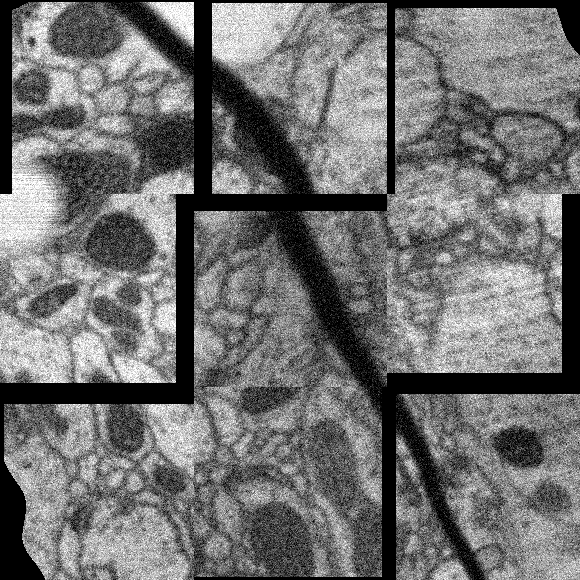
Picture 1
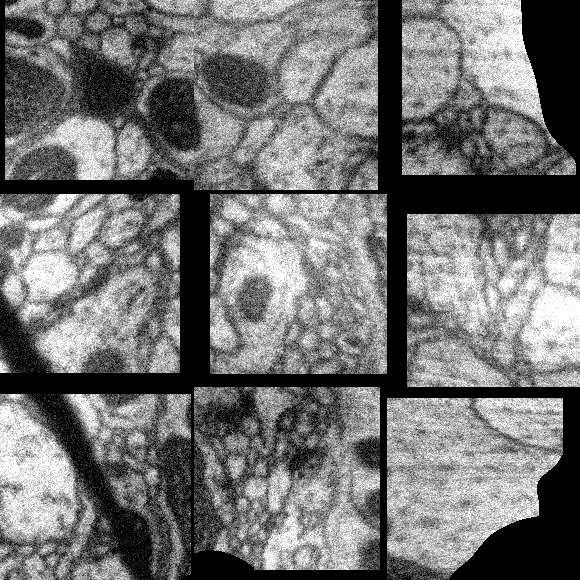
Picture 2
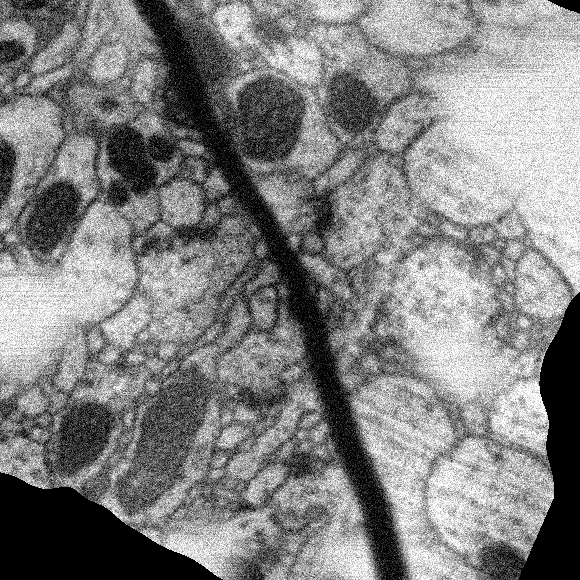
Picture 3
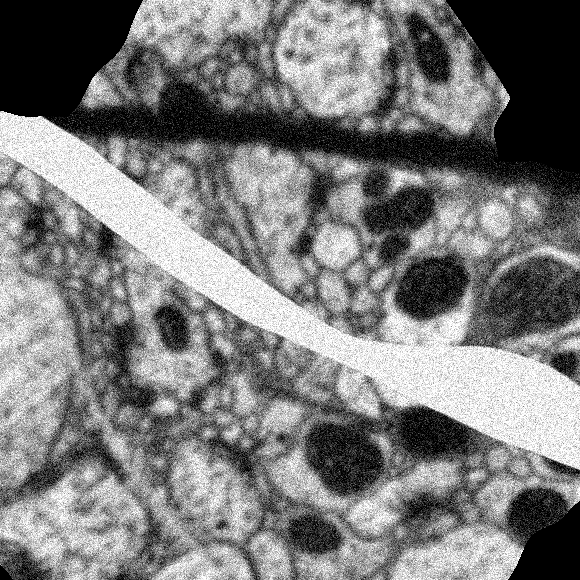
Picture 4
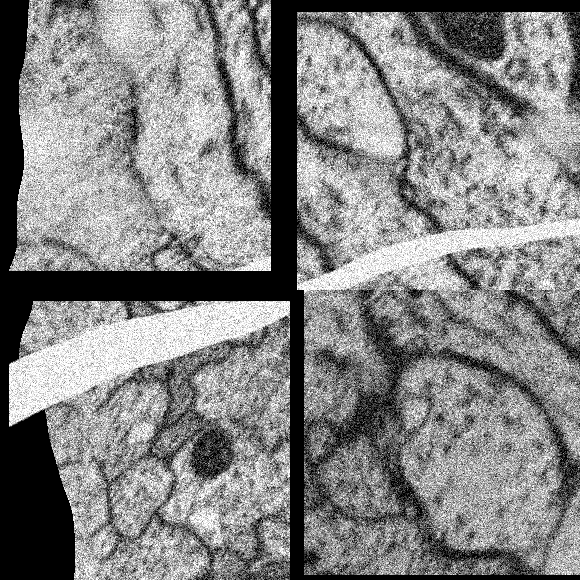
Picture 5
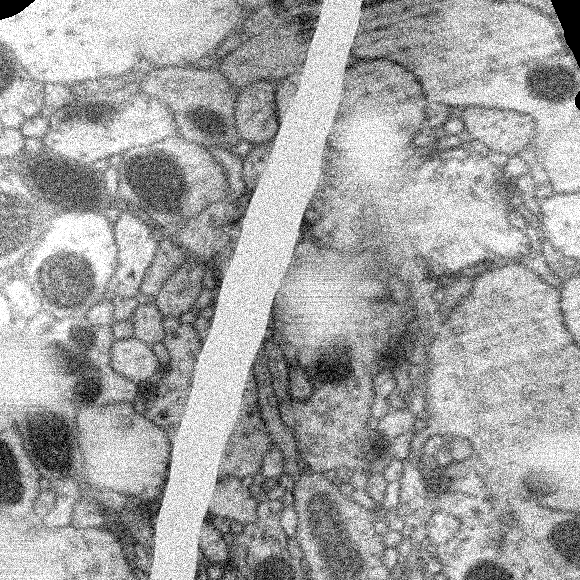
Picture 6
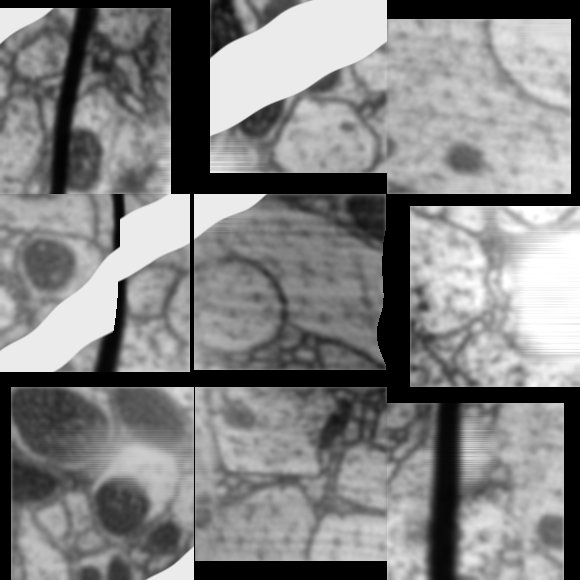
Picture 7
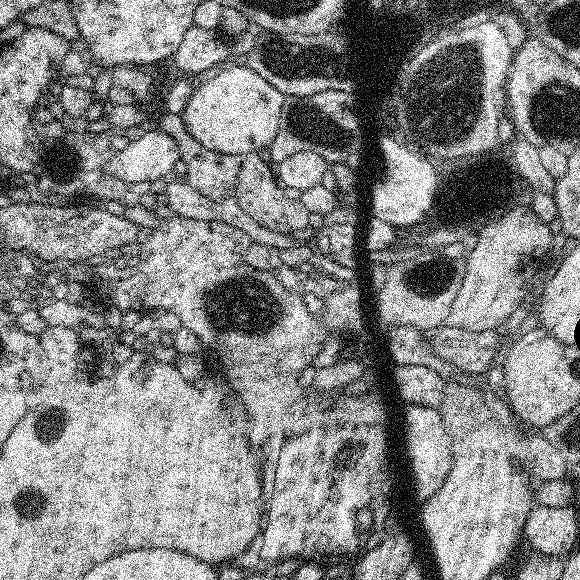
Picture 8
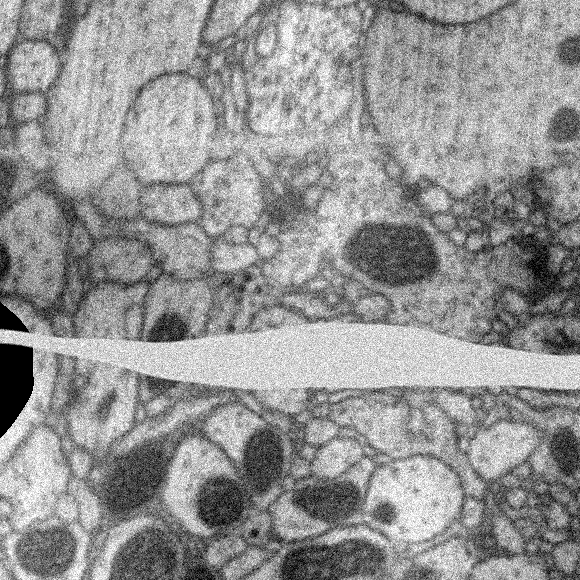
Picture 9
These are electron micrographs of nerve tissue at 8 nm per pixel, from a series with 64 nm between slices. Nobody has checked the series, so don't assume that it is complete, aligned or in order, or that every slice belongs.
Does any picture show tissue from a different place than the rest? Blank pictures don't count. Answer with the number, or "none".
5

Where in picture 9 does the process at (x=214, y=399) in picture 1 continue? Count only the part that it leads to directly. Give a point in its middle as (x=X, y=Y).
(x=492, y=451)

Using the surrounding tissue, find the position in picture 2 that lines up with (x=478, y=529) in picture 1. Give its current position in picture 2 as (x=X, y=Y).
(x=305, y=525)

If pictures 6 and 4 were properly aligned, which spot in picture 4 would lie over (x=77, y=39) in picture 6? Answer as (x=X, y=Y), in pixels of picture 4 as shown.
(x=457, y=574)

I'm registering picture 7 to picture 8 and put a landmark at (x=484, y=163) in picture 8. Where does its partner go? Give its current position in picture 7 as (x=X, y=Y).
(x=116, y=403)

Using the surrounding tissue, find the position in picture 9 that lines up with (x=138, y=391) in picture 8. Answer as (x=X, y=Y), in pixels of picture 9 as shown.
(x=485, y=166)

